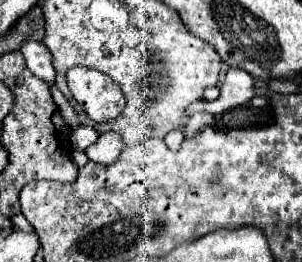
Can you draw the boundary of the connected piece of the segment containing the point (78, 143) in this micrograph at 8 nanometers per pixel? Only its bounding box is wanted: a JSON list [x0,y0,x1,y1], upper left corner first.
[70,126,98,152]

